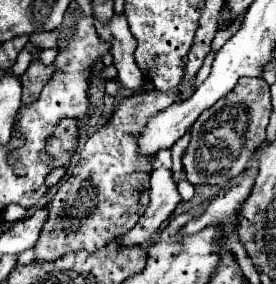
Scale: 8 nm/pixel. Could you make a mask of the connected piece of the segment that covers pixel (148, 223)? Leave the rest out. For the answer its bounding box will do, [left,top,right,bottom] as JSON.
[119,162,181,248]

